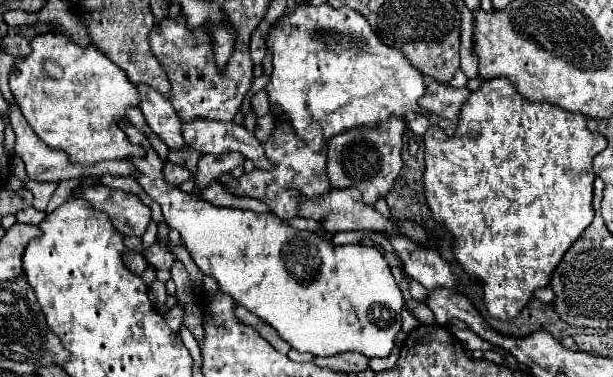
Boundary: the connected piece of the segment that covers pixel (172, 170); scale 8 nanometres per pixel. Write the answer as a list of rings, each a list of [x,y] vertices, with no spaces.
[[[168,162],[168,164],[164,166],[164,178],[166,178],[168,184],[180,186],[184,180],[190,178],[190,172],[188,172],[186,168],[182,168],[182,166],[176,166],[176,164]]]

